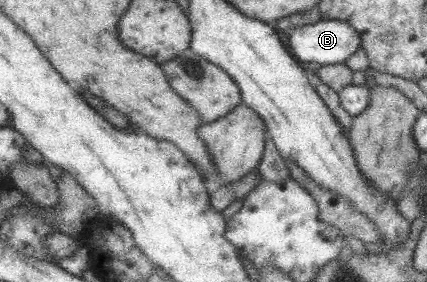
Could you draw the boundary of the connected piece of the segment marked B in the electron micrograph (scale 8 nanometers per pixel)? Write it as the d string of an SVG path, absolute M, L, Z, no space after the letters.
M318 19L310 24L295 26L289 30L288 48L299 62L318 66L344 63L346 58L358 50L358 33L347 22L341 20Z

